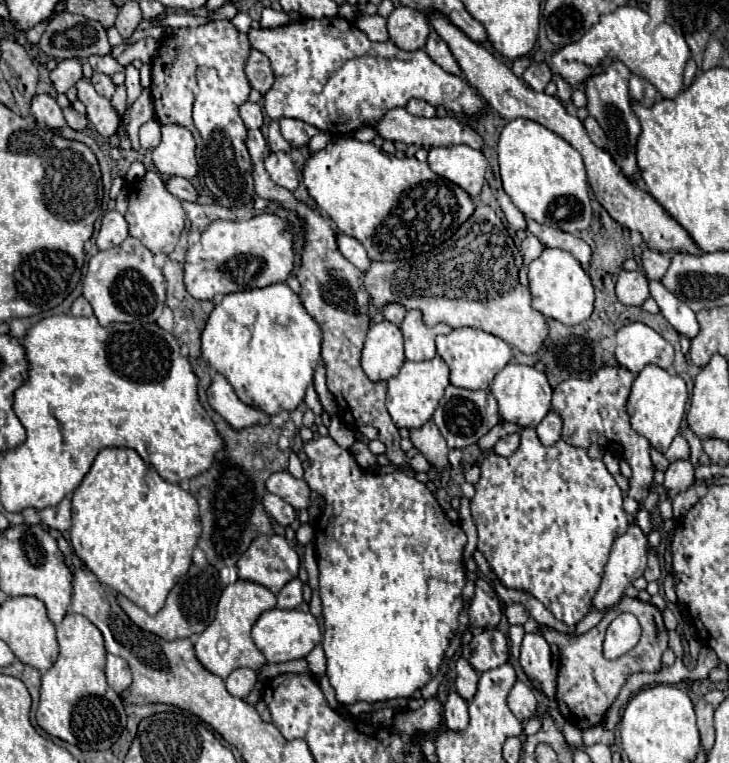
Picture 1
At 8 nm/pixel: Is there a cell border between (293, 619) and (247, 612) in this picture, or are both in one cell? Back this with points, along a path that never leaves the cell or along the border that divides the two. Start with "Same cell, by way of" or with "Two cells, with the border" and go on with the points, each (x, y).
Two cells, with the border (266, 662), (266, 658), (261, 654), (261, 651), (255, 646), (255, 642), (251, 638), (251, 628), (263, 612), (276, 607)

